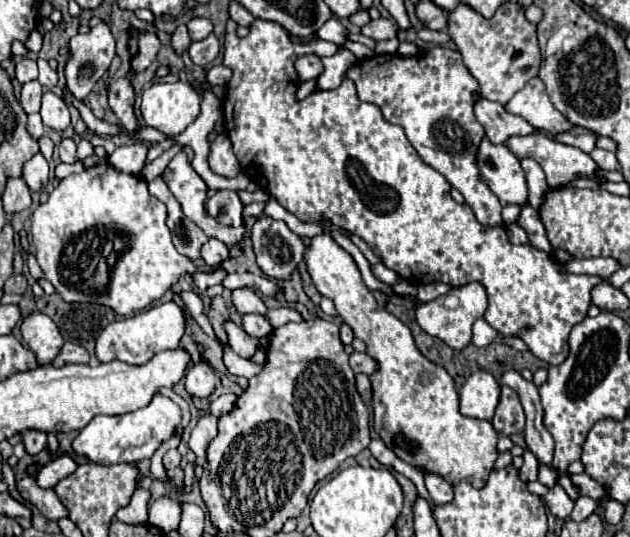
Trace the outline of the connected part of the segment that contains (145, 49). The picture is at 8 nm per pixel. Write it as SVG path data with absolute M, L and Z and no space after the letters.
M145 32L145 34L137 34L139 38L139 56L135 56L131 60L131 68L135 72L143 72L157 56L157 50L159 50L159 40L157 36Z

